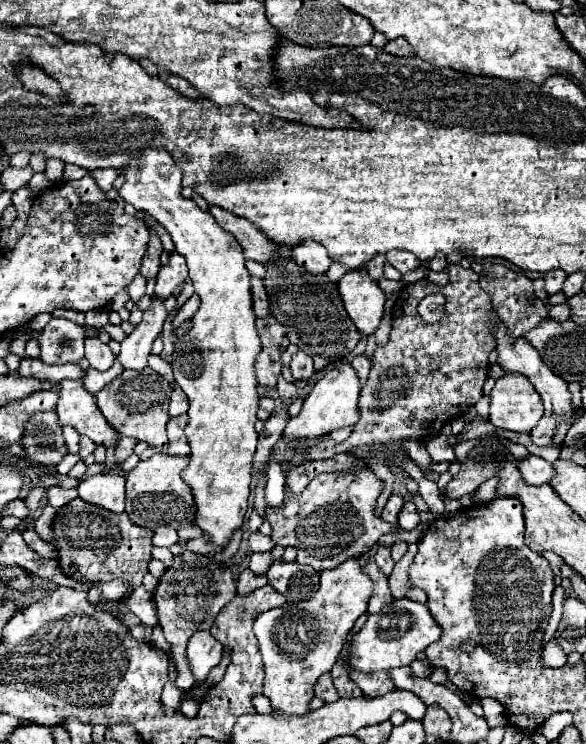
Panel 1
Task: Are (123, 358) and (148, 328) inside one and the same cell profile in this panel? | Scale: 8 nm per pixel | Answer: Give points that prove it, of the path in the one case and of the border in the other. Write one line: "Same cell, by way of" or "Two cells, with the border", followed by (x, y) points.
Same cell, by way of (130, 343)

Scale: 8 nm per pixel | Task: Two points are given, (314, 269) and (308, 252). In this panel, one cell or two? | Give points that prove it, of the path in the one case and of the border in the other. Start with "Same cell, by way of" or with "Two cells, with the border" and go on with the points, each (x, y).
Same cell, by way of (310, 261)

